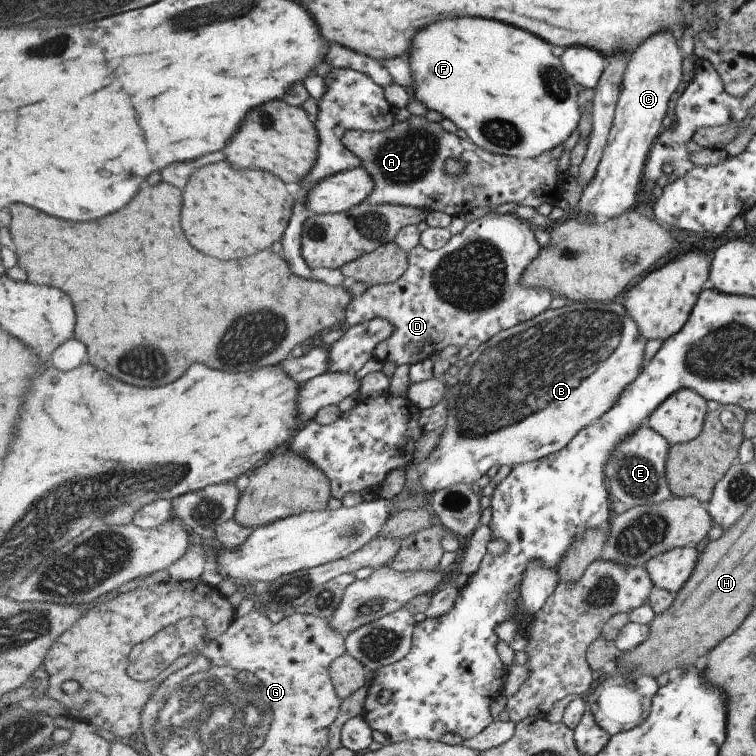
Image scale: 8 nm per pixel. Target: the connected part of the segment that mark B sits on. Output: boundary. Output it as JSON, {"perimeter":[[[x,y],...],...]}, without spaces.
{"perimeter":[[[622,299],[615,302],[598,303],[595,301],[583,302],[568,302],[560,308],[547,309],[539,316],[519,324],[515,328],[505,329],[503,332],[493,336],[488,343],[483,344],[480,348],[473,351],[467,358],[465,358],[466,365],[459,370],[459,376],[455,383],[447,387],[444,398],[448,403],[448,412],[446,417],[446,424],[440,437],[438,446],[430,453],[423,464],[416,466],[419,474],[419,484],[421,485],[421,492],[429,498],[443,488],[451,488],[453,484],[465,482],[465,484],[475,484],[477,480],[481,480],[493,466],[515,466],[516,464],[523,464],[533,462],[534,460],[541,460],[547,458],[563,448],[567,448],[568,444],[585,428],[591,426],[593,422],[601,420],[615,404],[617,400],[621,400],[621,396],[625,394],[625,388],[629,388],[629,384],[633,384],[641,371],[644,370],[643,354],[645,354],[645,344],[648,338],[641,333],[637,322],[629,316],[627,308]]]}

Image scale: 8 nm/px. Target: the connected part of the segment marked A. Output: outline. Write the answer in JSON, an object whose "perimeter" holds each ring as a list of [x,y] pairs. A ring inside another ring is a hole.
{"perimeter":[[[411,115],[404,122],[396,122],[389,132],[349,131],[343,138],[344,143],[361,158],[362,167],[373,176],[375,190],[366,200],[369,204],[401,204],[401,206],[413,206],[423,208],[427,212],[447,212],[455,216],[457,212],[457,186],[459,186],[459,212],[473,212],[475,208],[495,208],[501,204],[518,204],[519,206],[531,206],[539,210],[544,204],[559,202],[563,184],[568,182],[566,173],[557,171],[557,161],[549,152],[543,152],[535,158],[519,158],[509,155],[497,154],[480,146],[471,139],[459,139],[457,134],[449,134],[443,130],[441,124],[429,122],[426,116]],[[447,160],[461,160],[467,162],[467,174],[461,172],[457,176],[447,174],[445,164]]]}

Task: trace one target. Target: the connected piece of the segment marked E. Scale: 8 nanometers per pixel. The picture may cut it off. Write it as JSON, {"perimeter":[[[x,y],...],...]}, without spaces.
{"perimeter":[[[646,423],[629,439],[619,444],[613,458],[607,464],[608,489],[613,499],[628,508],[642,504],[657,504],[673,497],[667,480],[667,463],[671,445]]]}

